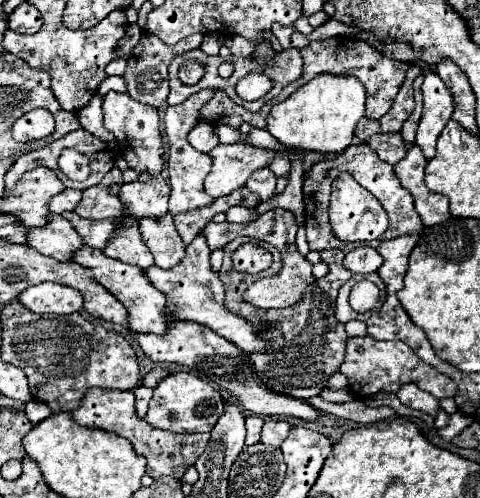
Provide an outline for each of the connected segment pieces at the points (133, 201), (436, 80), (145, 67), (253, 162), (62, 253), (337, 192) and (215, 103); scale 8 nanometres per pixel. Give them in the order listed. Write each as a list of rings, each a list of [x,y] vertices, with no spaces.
[[[141,174],[135,182],[123,184],[119,190],[119,200],[125,208],[127,216],[133,218],[161,218],[167,214],[167,200],[169,200],[169,184],[165,178]]]
[[[435,72],[425,74],[423,100],[423,116],[417,128],[415,144],[425,152],[425,158],[431,160],[435,156],[435,142],[447,126],[447,122],[451,120],[455,102],[451,92],[445,88],[443,80]]]
[[[143,32],[137,48],[131,52],[131,56],[127,58],[127,68],[125,68],[125,82],[127,82],[127,94],[137,100],[137,102],[143,102],[143,104],[149,104],[149,106],[155,106],[159,108],[161,104],[167,102],[167,94],[169,94],[169,76],[167,76],[167,68],[171,64],[171,60],[175,56],[181,56],[189,50],[195,50],[201,46],[203,42],[203,34],[191,34],[187,38],[183,38],[181,42],[173,44],[173,46],[167,46],[163,44],[155,34],[151,32]]]
[[[235,142],[229,146],[219,144],[209,152],[209,156],[213,160],[213,166],[205,178],[205,192],[213,198],[227,196],[233,190],[245,186],[247,178],[255,170],[269,166],[269,162],[277,156],[291,160],[287,152],[263,150],[263,148],[255,148],[251,144],[241,144],[241,142]]]
[[[49,214],[47,226],[31,228],[27,232],[27,246],[43,256],[55,258],[59,262],[69,262],[71,252],[75,252],[75,248],[81,248],[83,242],[79,240],[75,228],[71,228],[71,224],[63,220],[63,216]]]
[[[339,176],[333,184],[329,222],[333,236],[343,242],[371,242],[387,230],[387,214],[383,212],[383,206],[361,184],[355,184],[351,176]]]
[[[217,90],[215,98],[209,100],[201,110],[199,110],[199,122],[207,124],[227,124],[231,128],[239,128],[243,122],[255,126],[255,128],[265,128],[267,114],[271,110],[273,102],[267,102],[259,112],[249,112],[243,106],[235,104],[225,92]]]

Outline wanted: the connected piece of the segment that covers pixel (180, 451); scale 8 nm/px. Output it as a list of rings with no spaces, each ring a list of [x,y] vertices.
[[[91,388],[77,410],[71,412],[73,420],[81,426],[89,426],[89,428],[101,428],[101,430],[109,430],[115,432],[123,438],[127,438],[135,452],[143,458],[147,458],[147,474],[157,480],[163,476],[173,476],[173,478],[181,478],[189,466],[193,466],[197,462],[197,458],[203,454],[207,442],[209,442],[209,434],[173,434],[173,432],[163,432],[163,430],[155,430],[151,428],[145,420],[139,420],[139,416],[135,416],[135,396],[131,390],[107,390],[107,388]]]

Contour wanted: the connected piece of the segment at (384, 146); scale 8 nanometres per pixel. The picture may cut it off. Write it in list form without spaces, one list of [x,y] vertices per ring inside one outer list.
[[[377,134],[367,144],[379,154],[381,160],[385,160],[391,166],[407,154],[407,146],[399,134]]]

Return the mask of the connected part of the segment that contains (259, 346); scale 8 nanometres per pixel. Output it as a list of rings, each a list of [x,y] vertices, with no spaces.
[[[199,234],[189,246],[187,246],[187,254],[185,258],[169,270],[161,270],[157,266],[151,266],[147,270],[143,270],[149,278],[149,282],[167,296],[167,308],[165,314],[167,316],[175,316],[175,320],[191,320],[191,322],[199,322],[209,326],[213,332],[217,332],[219,336],[227,338],[229,342],[233,342],[235,346],[239,346],[243,352],[255,352],[255,350],[265,350],[269,348],[269,342],[257,338],[253,334],[251,324],[247,324],[243,318],[235,316],[233,312],[227,312],[223,306],[225,300],[225,292],[223,292],[223,284],[219,280],[219,276],[211,270],[209,264],[209,248],[203,240],[203,234]]]

